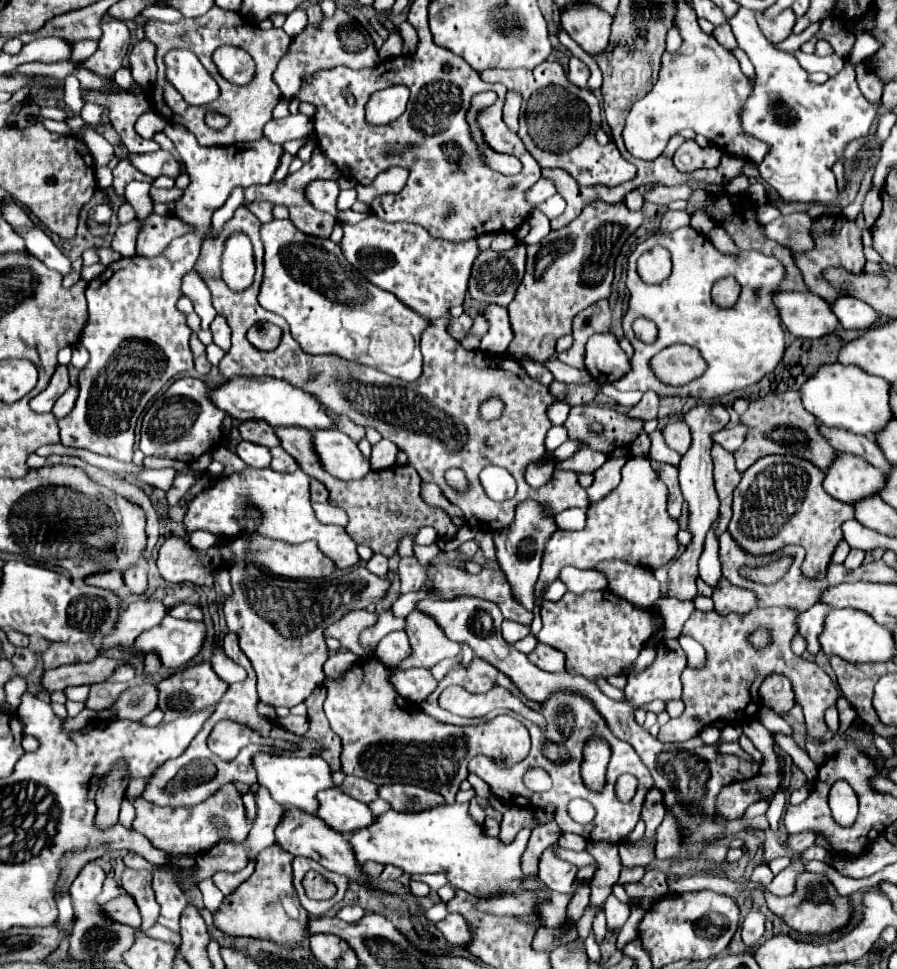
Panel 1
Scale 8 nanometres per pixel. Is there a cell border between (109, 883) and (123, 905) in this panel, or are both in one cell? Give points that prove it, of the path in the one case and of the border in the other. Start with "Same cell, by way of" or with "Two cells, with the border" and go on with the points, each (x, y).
Two cells, with the border (103, 906), (107, 904), (109, 901), (112, 901), (113, 899), (119, 897), (123, 890)

